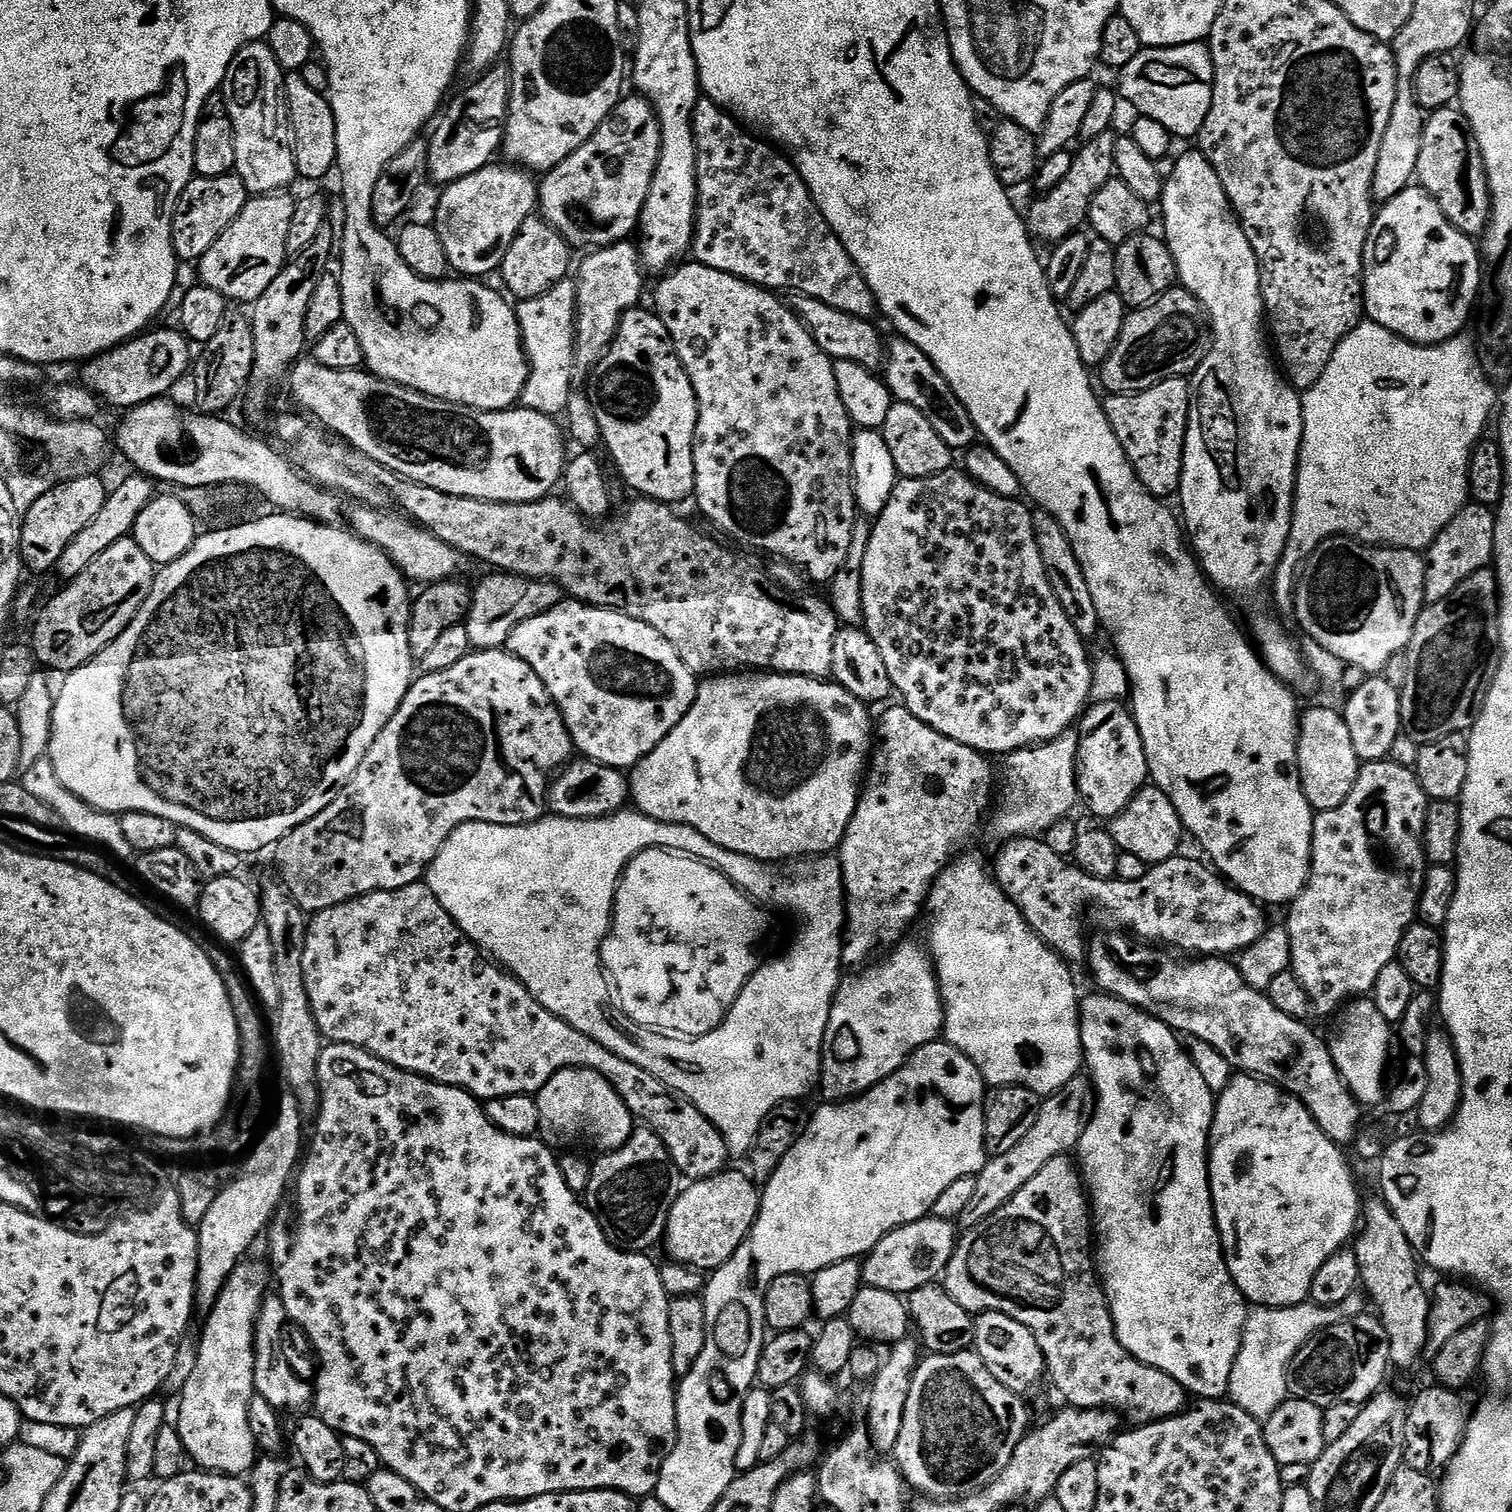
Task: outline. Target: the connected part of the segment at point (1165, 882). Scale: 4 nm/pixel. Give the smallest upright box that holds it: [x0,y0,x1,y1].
[994,836,1266,962]

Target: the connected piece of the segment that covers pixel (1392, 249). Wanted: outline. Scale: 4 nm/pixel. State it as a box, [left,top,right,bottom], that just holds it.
[1364,186,1482,344]

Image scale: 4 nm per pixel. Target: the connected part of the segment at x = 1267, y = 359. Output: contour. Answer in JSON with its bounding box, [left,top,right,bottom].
[1162,150,1304,596]

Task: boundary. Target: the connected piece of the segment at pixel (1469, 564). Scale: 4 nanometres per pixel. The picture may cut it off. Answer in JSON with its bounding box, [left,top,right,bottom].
[1424,502,1496,605]

